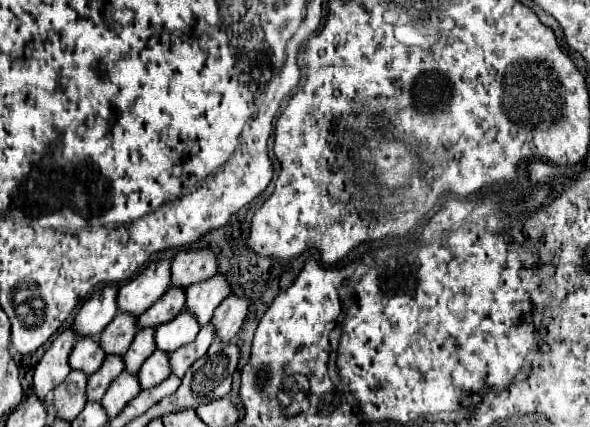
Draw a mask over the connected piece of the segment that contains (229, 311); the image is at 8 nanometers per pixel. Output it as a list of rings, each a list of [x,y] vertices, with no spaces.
[[[230,294],[214,312],[212,324],[216,326],[216,334],[222,342],[230,342],[236,338],[238,330],[242,328],[242,322],[248,314],[248,298]]]

